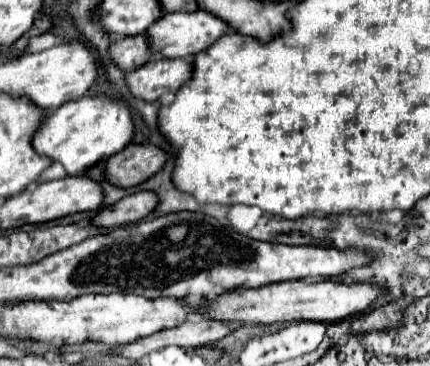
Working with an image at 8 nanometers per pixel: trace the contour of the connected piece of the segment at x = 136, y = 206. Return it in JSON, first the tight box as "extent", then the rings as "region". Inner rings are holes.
{"extent":[92,191,156,229],"region":[[[140,191],[140,193],[128,195],[110,207],[102,207],[100,213],[92,219],[92,225],[112,229],[112,227],[128,225],[132,221],[138,223],[154,209],[154,203],[156,203],[156,199],[154,199],[154,195],[150,195],[150,191]]]}

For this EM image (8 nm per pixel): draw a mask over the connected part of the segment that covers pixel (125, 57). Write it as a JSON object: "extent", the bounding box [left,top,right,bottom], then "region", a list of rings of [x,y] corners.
{"extent":[110,35,150,71],"region":[[[146,35],[136,37],[124,37],[114,43],[110,43],[110,59],[112,63],[122,71],[132,71],[144,63],[150,61]]]}

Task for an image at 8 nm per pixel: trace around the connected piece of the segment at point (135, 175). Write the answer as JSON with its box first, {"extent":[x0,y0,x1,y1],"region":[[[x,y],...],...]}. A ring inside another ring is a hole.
{"extent":[104,145,166,189],"region":[[[128,145],[106,159],[104,179],[120,189],[130,189],[158,173],[166,161],[166,153],[154,145]]]}

